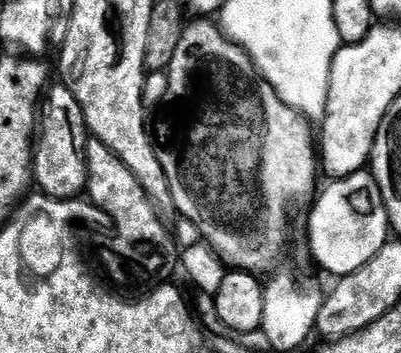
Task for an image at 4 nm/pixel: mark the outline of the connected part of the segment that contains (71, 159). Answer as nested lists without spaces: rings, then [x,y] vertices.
[[[53,83],[42,100],[38,135],[34,140],[32,154],[34,184],[40,187],[37,189],[43,195],[52,196],[56,200],[74,200],[87,189],[88,162],[85,153],[88,151],[89,139],[90,133],[84,121],[82,106],[78,106],[78,98],[70,94],[64,83]]]

